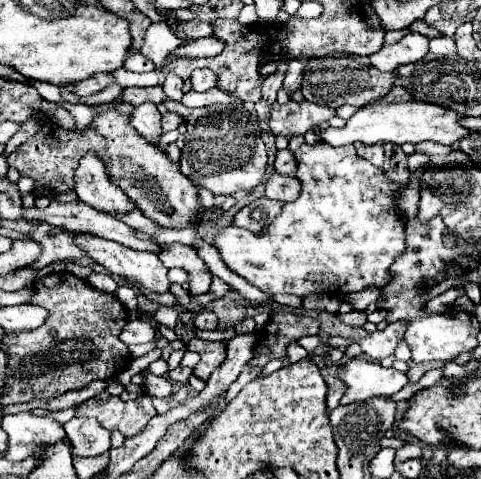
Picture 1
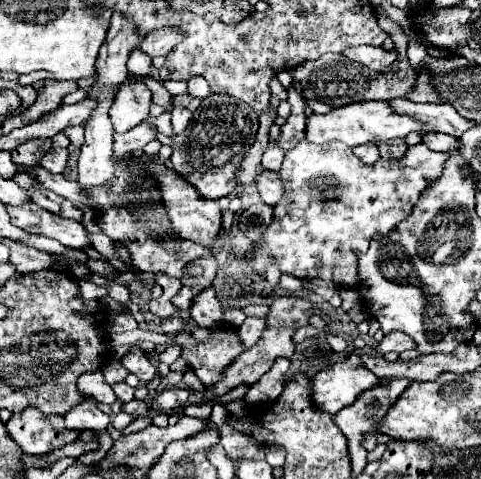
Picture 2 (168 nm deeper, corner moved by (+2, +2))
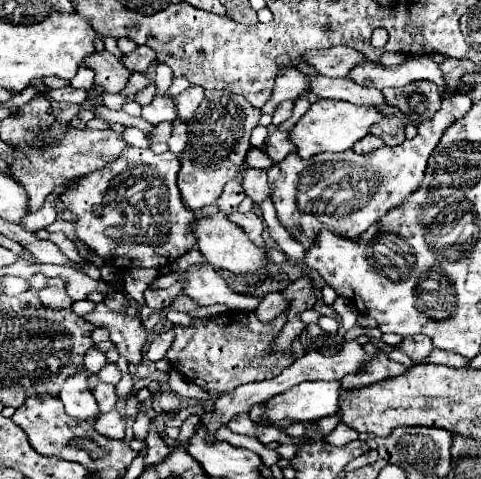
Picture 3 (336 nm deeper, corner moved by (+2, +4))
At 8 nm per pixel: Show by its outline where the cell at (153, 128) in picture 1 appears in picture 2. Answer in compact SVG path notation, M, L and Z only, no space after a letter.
M128 79L122 83L118 91L118 99L110 107L110 119L116 133L126 133L148 117L148 109L152 105L150 89L136 81Z

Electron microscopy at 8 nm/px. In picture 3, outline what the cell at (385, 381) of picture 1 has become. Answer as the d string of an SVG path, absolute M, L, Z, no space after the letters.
M304 381L284 395L276 395L266 403L266 415L276 427L292 421L312 421L334 415L338 411L340 381Z

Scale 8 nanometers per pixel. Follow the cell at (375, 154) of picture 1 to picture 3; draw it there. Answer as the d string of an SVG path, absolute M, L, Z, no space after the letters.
M366 135L364 139L360 139L360 143L356 143L352 149L354 149L354 153L372 153L372 151L376 151L378 147L382 147L384 143L378 139L378 137L374 137L374 135Z

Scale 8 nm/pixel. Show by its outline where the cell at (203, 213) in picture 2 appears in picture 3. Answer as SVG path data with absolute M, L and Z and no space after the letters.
M220 211L214 215L196 215L196 219L190 223L190 227L192 227L192 233L198 241L202 255L206 257L206 261L212 267L218 267L218 269L222 267L222 269L228 269L232 273L252 273L256 269L260 269L264 263L268 263L264 249L254 245L246 237L246 233Z

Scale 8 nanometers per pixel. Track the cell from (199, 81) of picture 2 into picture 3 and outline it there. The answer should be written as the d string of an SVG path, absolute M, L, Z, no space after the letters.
M192 85L190 89L186 89L184 93L180 93L174 103L176 103L176 109L178 109L178 117L184 119L184 121L190 121L196 107L200 105L200 101L204 99L204 89L198 87L198 85Z

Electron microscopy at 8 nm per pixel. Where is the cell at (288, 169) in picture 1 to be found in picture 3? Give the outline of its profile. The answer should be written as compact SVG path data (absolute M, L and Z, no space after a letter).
M252 147L246 155L246 163L250 167L260 167L260 169L270 169L274 163L272 159L268 157L268 153L264 149L258 149L258 147Z

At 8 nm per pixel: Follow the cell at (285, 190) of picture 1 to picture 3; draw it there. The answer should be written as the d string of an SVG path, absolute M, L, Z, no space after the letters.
M244 169L244 191L254 203L262 203L266 197L272 195L272 189L268 185L268 175L264 169Z

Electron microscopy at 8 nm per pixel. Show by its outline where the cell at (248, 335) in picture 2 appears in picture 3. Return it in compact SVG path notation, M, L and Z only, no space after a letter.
M272 293L272 295L266 295L266 297L262 299L262 303L254 309L254 311L256 311L254 315L256 315L258 321L270 321L270 319L274 319L276 315L280 315L286 305L288 305L288 303L286 303L286 299L282 297L282 293Z

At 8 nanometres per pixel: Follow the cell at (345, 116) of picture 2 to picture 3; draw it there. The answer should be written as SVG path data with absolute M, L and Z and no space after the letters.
M318 99L312 103L312 107L300 117L300 121L290 129L290 139L296 143L298 153L302 159L308 159L316 153L336 153L336 151L346 151L352 149L356 141L366 137L370 133L370 127L382 121L382 113L374 107L364 107L364 105L354 105L348 101L336 101L336 99Z

